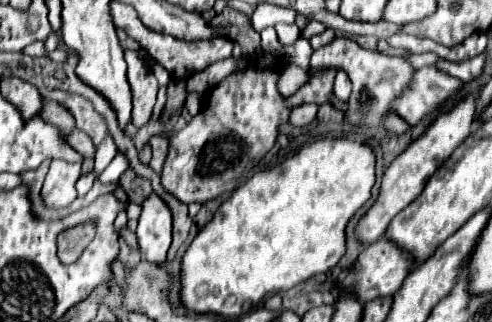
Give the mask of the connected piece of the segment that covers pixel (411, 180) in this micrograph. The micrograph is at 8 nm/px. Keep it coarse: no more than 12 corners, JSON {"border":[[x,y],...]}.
{"border":[[468,96],[412,142],[384,172],[378,198],[358,220],[362,246],[472,132]]}

